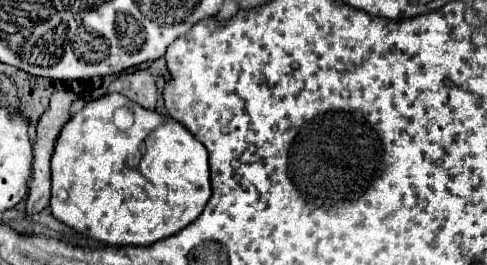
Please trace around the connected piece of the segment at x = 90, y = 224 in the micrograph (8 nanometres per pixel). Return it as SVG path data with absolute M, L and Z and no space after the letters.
M120 93L90 101L64 125L52 155L52 215L74 231L108 245L152 245L188 227L210 199L204 145L176 119L132 103Z

